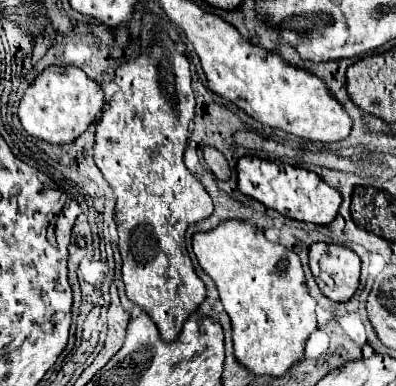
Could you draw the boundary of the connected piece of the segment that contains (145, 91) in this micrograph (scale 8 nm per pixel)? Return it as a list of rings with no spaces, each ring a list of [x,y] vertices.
[[[154,28],[154,34],[156,34],[156,40],[152,40],[148,52],[140,54],[138,58],[122,64],[116,68],[116,76],[114,76],[114,82],[118,84],[118,94],[110,98],[108,106],[104,108],[104,114],[100,118],[100,124],[96,126],[96,144],[94,144],[94,160],[96,160],[96,166],[102,170],[104,178],[108,180],[108,184],[112,186],[114,194],[116,194],[116,224],[118,224],[118,248],[120,248],[120,254],[122,254],[122,278],[124,278],[124,284],[126,284],[126,296],[136,304],[140,306],[144,312],[148,312],[154,320],[154,324],[158,326],[162,338],[166,342],[170,340],[176,340],[182,332],[182,324],[184,320],[196,312],[198,304],[206,298],[206,290],[204,290],[204,282],[196,276],[194,268],[192,268],[192,260],[186,252],[186,246],[184,246],[184,234],[186,234],[186,228],[206,216],[212,214],[212,198],[208,196],[206,188],[202,186],[202,182],[190,174],[190,170],[184,166],[184,148],[188,144],[188,122],[194,118],[194,92],[192,92],[192,86],[190,86],[190,64],[186,60],[186,56],[182,52],[176,50],[176,44],[168,38],[166,32],[162,32],[160,28]]]

